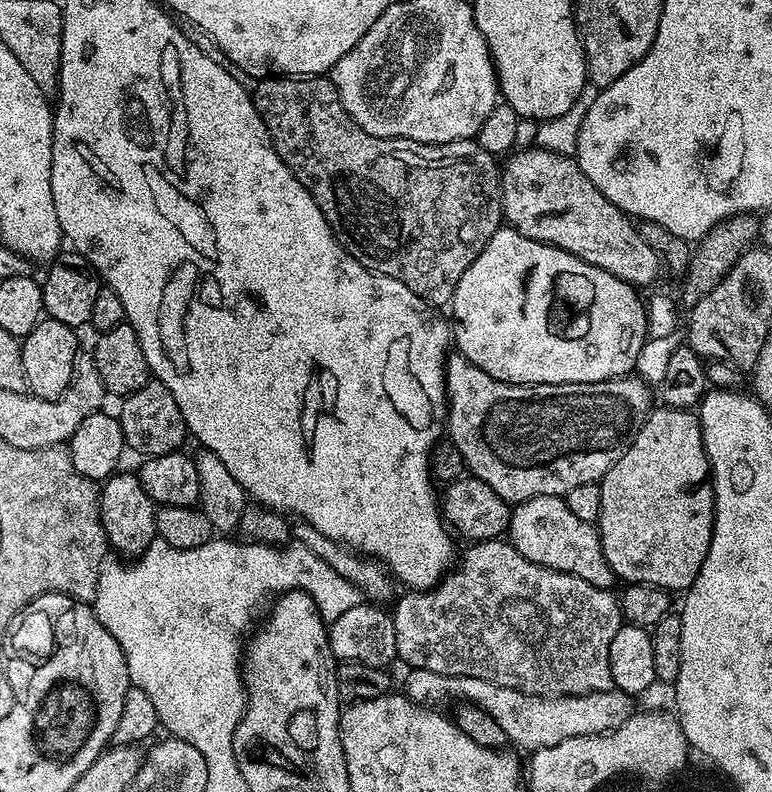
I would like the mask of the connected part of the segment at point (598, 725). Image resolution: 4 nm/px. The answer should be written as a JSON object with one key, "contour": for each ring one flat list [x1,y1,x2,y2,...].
{"contour":[[413,667,409,672,409,676,404,680,404,688,402,688,403,695,407,696,409,700,414,701,414,703,421,706,440,706,436,704,448,704,451,700,456,700,455,702,467,702,469,704,473,704,474,706,478,706,484,710,486,714,490,714,490,718,494,718,494,722,498,722,498,726,502,726,502,730,508,736,509,741,511,741,513,745,516,743,518,747,528,748,527,750,545,748,546,746,558,746,558,742,562,742,566,738,597,736,603,732,612,732,618,726,622,726,622,722,626,722,634,715,634,707,632,708,632,704,634,704,633,697,628,696,624,692,618,692,615,690,610,692,591,692,585,696,529,696,527,692,519,692,513,688,503,688,494,682,486,682,482,678,470,678,469,676,443,676,442,674,434,674,430,670,418,670,415,667]]}

